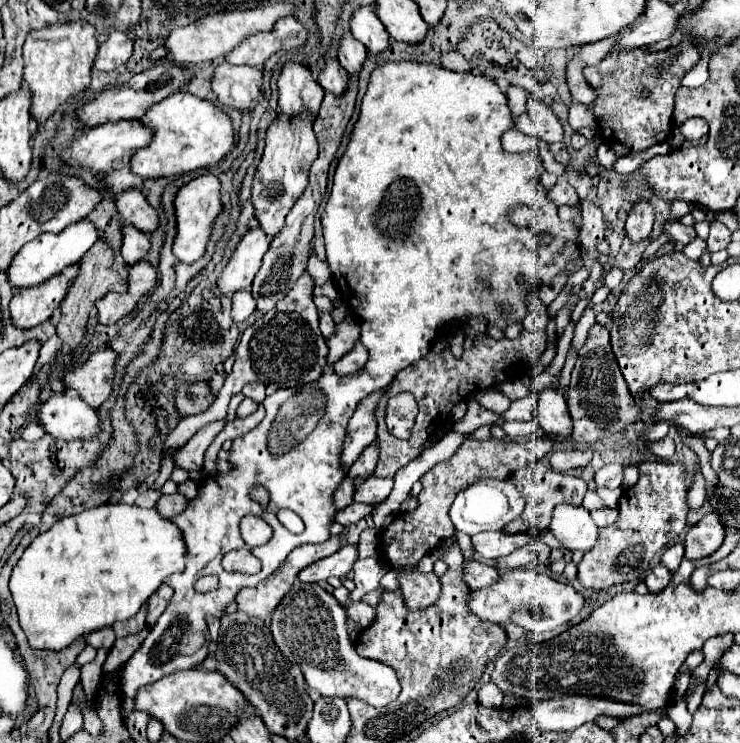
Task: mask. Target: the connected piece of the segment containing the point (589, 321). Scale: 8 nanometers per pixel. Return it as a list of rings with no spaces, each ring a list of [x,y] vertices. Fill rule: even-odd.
[[[587,308],[585,314],[583,314],[583,318],[581,318],[581,320],[577,322],[577,326],[575,326],[575,336],[573,336],[573,346],[575,346],[575,348],[581,348],[587,332],[589,332],[589,328],[591,328],[593,324],[595,324],[595,312],[593,312],[591,308]]]

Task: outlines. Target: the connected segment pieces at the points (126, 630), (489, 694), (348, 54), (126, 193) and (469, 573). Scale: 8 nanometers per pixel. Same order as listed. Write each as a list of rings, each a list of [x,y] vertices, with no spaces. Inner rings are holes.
[[[143,604],[133,618],[129,618],[129,620],[125,620],[125,622],[121,622],[121,624],[115,624],[117,634],[119,634],[119,636],[127,636],[127,634],[137,634],[137,632],[141,632],[141,630],[145,628],[145,616],[147,616],[147,606]]]
[[[487,682],[479,688],[479,702],[487,708],[501,708],[503,706],[503,692],[497,688],[497,684]]]
[[[345,32],[339,40],[339,56],[337,58],[349,74],[359,74],[365,58],[367,58],[367,50],[359,40],[353,38],[351,32]]]
[[[137,188],[123,190],[117,196],[115,206],[125,222],[131,222],[137,230],[141,230],[145,234],[151,234],[159,226],[157,212],[147,204],[145,196]]]
[[[465,560],[465,568],[463,568],[463,580],[465,584],[469,584],[473,590],[475,588],[485,588],[489,584],[493,584],[499,578],[497,568],[491,568],[487,564],[475,562],[475,560]]]

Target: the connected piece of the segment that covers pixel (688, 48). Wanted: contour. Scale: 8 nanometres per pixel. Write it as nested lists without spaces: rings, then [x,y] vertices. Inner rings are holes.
[[[685,38],[681,46],[671,46],[661,52],[645,52],[641,48],[629,52],[607,54],[599,64],[585,66],[583,76],[595,88],[597,100],[591,106],[597,124],[601,128],[601,138],[607,142],[617,156],[637,154],[653,144],[665,142],[671,136],[673,122],[673,98],[679,88],[681,78],[699,62],[699,52]],[[635,86],[649,88],[649,100],[635,94]]]

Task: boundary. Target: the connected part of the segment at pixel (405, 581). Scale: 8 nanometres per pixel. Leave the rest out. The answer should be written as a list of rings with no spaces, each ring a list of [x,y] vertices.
[[[401,574],[401,590],[409,608],[427,608],[435,604],[441,592],[437,574]]]

